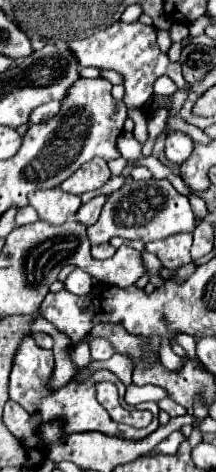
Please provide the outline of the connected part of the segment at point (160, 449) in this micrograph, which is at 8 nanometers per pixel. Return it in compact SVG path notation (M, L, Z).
M172 432L168 438L164 438L148 456L154 456L154 454L176 454L178 446L182 444L184 436L180 432Z

